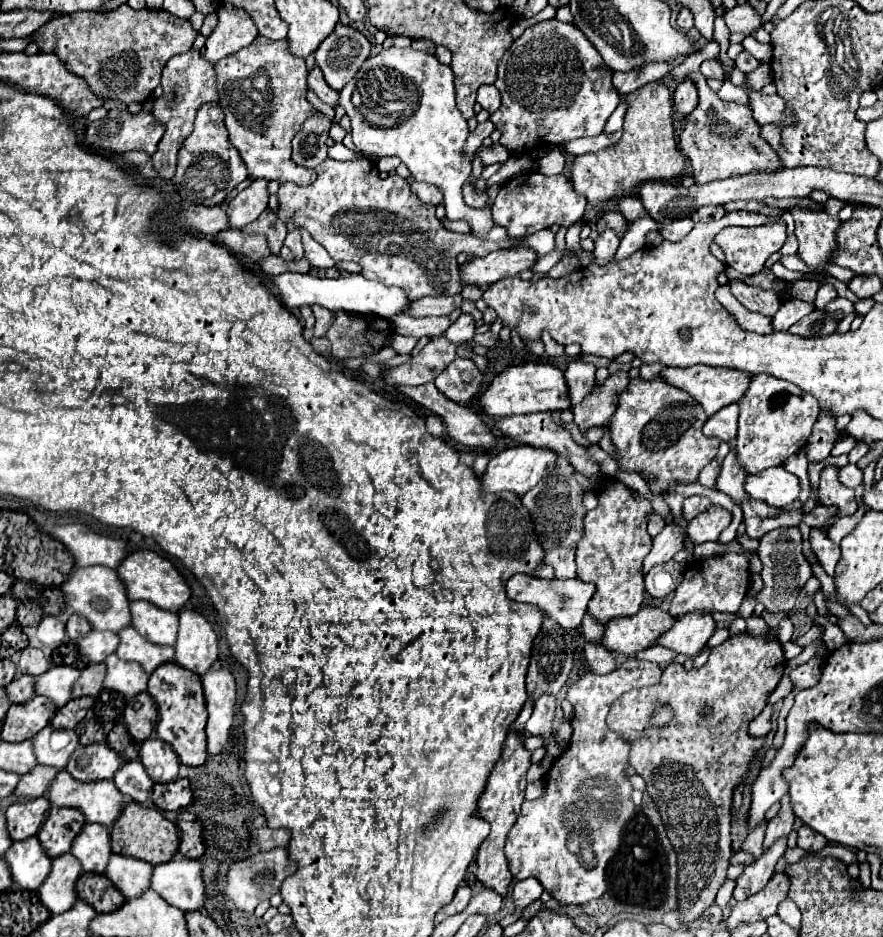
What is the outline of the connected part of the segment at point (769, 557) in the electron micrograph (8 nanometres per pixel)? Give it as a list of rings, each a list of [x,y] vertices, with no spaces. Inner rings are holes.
[[[778,527],[768,531],[768,535],[764,535],[760,539],[760,547],[756,551],[756,555],[762,561],[762,579],[764,579],[764,589],[760,591],[760,595],[756,599],[745,597],[738,611],[740,617],[747,619],[752,615],[756,603],[762,603],[770,613],[788,613],[794,607],[794,601],[798,597],[798,591],[804,587],[804,583],[812,577],[812,567],[810,563],[804,559],[802,551],[802,533],[798,527]]]

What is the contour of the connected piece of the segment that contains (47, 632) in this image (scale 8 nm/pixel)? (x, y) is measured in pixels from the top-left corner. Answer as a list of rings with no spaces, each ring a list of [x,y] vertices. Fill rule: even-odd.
[[[46,615],[38,629],[36,629],[36,637],[44,643],[44,645],[50,645],[50,643],[58,643],[66,637],[66,617],[64,621],[56,615]]]

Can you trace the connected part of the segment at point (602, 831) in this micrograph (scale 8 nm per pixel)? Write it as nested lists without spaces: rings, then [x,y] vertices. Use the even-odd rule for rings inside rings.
[[[628,659],[622,663],[616,671],[606,675],[594,675],[586,673],[576,683],[570,685],[566,699],[574,705],[574,717],[572,717],[572,739],[570,745],[562,751],[562,755],[552,763],[550,771],[546,773],[546,791],[542,797],[534,801],[524,801],[522,811],[518,815],[518,821],[510,829],[504,845],[504,855],[508,861],[508,869],[512,873],[512,879],[520,881],[524,877],[538,879],[544,889],[556,899],[560,905],[586,905],[592,899],[598,899],[606,891],[606,865],[620,849],[620,839],[626,823],[632,819],[636,807],[630,799],[632,785],[626,775],[630,763],[630,743],[622,739],[618,733],[610,731],[606,725],[606,715],[610,711],[610,705],[620,697],[620,693],[626,693],[634,687],[650,687],[660,681],[662,669],[656,663]]]

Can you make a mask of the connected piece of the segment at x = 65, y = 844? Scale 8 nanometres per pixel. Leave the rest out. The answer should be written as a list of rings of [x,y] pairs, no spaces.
[[[52,807],[44,825],[38,831],[38,839],[46,853],[54,859],[70,851],[72,841],[86,825],[84,815],[78,809],[60,809]]]

